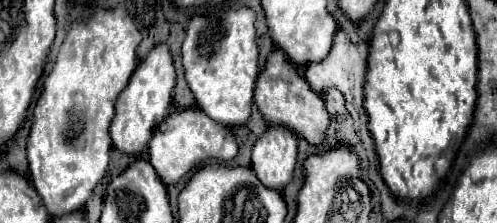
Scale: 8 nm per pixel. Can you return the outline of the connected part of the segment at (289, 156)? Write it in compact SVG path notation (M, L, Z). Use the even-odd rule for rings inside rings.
M269 126L253 146L253 170L257 178L275 190L283 190L297 164L297 136L283 126Z

